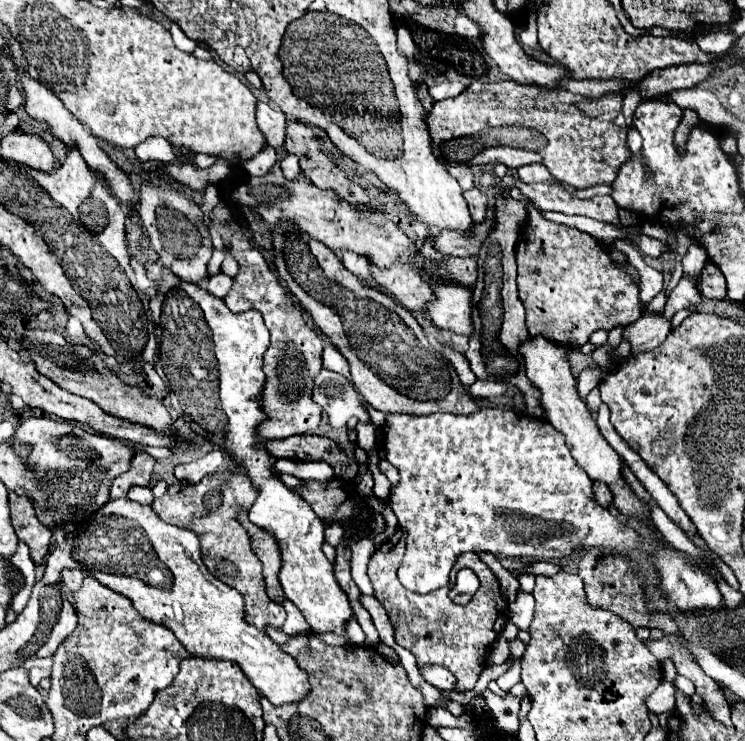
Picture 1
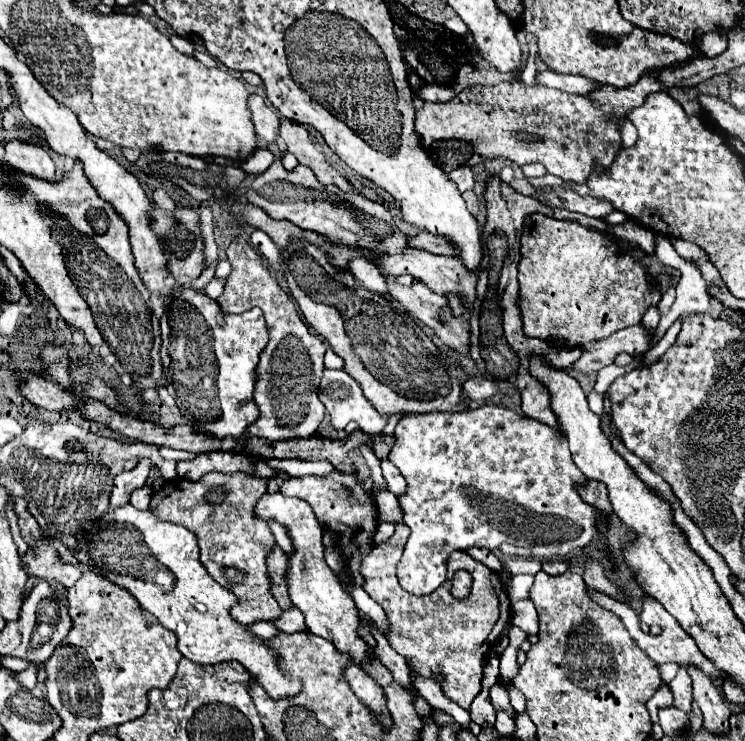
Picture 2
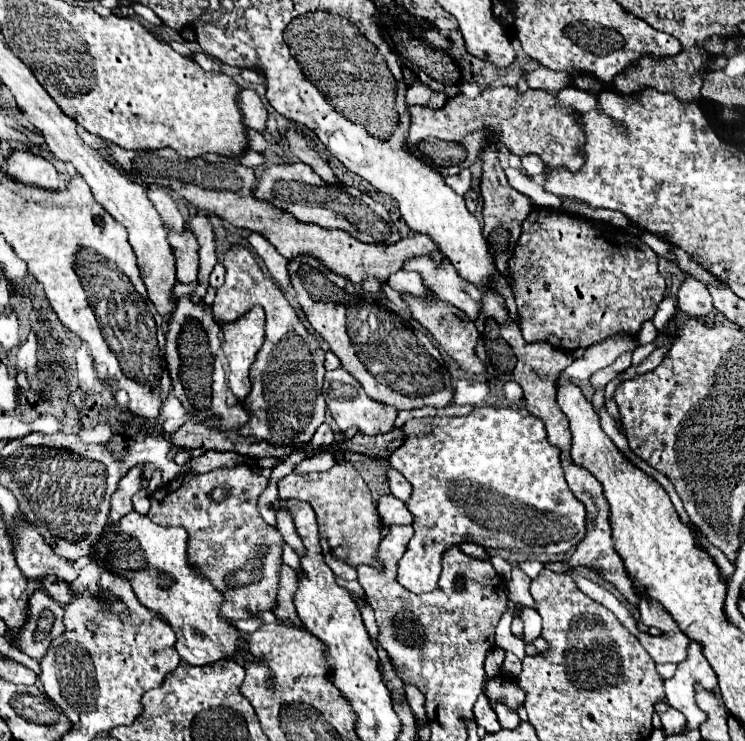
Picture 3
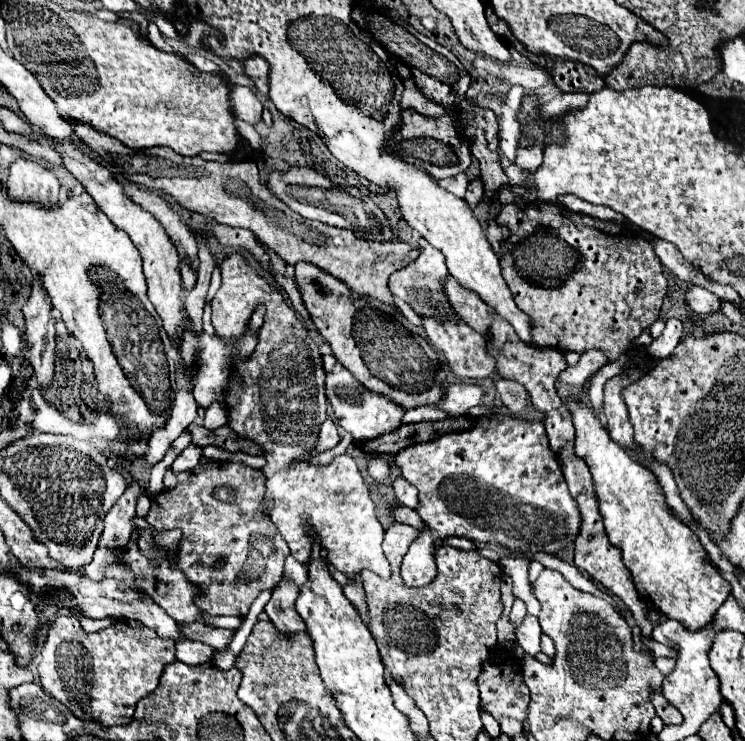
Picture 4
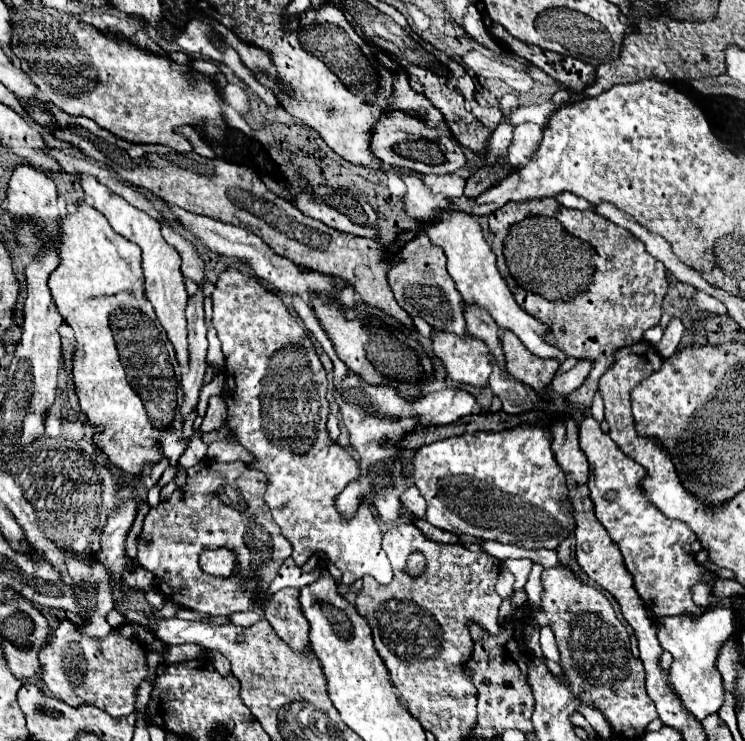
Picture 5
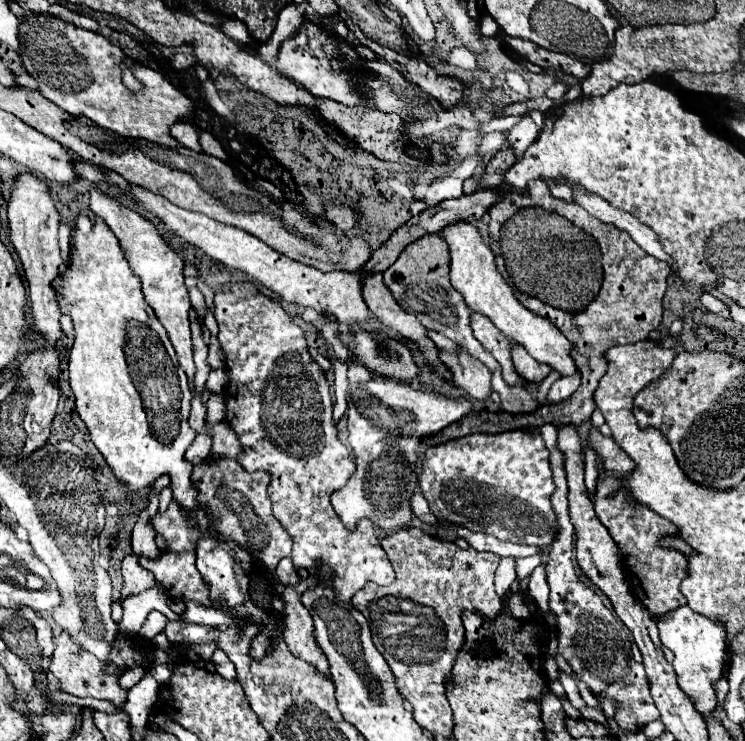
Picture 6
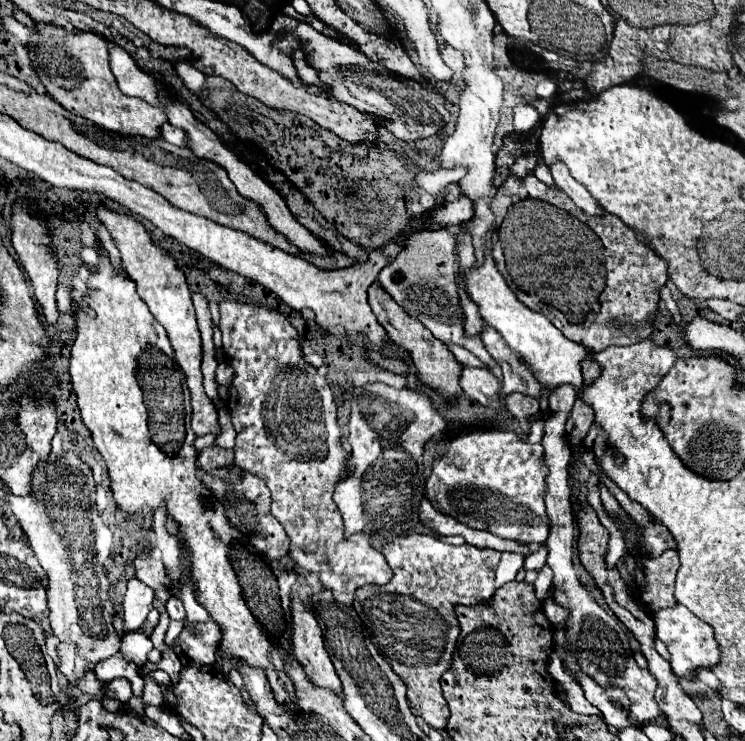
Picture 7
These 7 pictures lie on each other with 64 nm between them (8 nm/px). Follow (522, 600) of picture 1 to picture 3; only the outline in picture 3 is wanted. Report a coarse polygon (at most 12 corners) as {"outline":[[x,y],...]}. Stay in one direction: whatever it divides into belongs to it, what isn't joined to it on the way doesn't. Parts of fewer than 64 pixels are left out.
{"outline":[[514,606],[524,622],[524,642],[540,636],[540,614],[530,606]]}

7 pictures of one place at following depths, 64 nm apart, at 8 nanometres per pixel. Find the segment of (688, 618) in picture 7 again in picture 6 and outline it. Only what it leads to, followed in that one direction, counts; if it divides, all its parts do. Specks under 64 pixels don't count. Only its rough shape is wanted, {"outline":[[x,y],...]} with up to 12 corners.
{"outline":[[688,606],[658,618],[680,690],[716,708],[724,624]]}

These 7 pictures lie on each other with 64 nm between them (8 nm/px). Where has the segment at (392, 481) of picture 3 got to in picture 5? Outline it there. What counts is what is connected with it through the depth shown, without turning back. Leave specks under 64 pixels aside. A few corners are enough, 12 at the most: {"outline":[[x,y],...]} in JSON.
{"outline":[[416,486],[400,496],[402,504],[416,518],[424,518],[426,502]]}

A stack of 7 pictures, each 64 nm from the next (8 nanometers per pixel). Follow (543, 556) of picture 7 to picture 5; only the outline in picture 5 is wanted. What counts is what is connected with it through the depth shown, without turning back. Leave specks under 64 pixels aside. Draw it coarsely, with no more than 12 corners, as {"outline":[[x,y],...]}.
{"outline":[[506,560],[502,566],[514,574],[514,588],[524,590],[532,562]]}

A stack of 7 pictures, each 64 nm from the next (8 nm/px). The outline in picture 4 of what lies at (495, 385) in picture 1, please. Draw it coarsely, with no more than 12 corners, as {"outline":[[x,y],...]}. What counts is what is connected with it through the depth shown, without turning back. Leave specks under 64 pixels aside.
{"outline":[[450,384],[438,408],[452,418],[482,400],[482,386]]}

